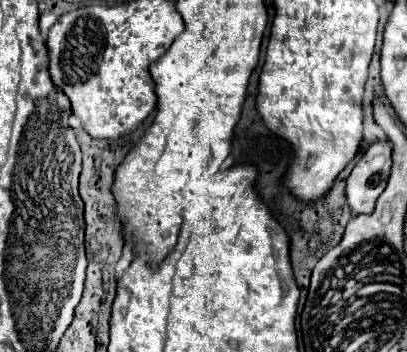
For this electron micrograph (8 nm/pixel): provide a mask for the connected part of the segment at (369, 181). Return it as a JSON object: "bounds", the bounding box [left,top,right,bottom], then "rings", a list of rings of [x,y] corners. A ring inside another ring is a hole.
{"bounds":[347,140,391,214],"rings":[[[375,140],[355,164],[347,180],[347,202],[353,214],[367,214],[387,186],[391,174],[391,142]]]}

